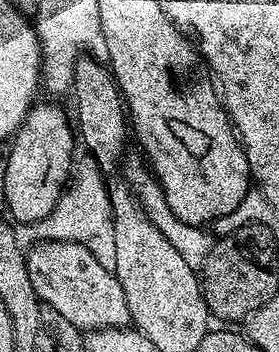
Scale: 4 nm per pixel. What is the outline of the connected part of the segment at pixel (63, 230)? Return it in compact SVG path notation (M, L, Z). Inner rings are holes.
M92 161L78 162L65 192L59 197L55 209L38 223L32 224L33 239L44 241L58 239L83 245L99 261L99 265L110 269L115 265L115 229L113 228L113 209L110 188L105 185L106 176Z

